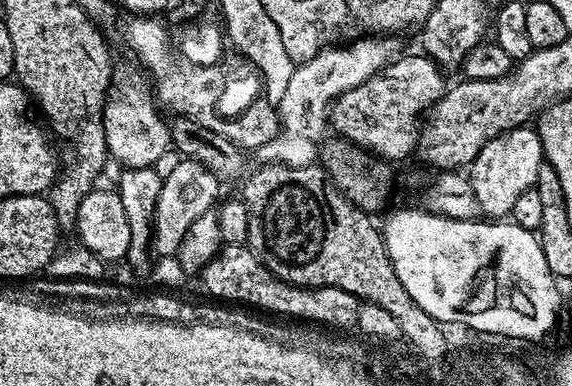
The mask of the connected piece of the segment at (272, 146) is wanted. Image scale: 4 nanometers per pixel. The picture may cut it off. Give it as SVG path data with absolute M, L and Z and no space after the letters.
M360 37L349 47L329 45L314 57L299 64L290 77L290 85L286 85L286 93L282 93L278 104L279 126L282 130L268 144L254 151L256 163L281 163L287 167L310 167L317 162L318 144L325 138L324 130L330 127L330 108L342 93L354 89L354 85L362 85L370 77L374 77L383 67L387 67L394 58L391 38Z

